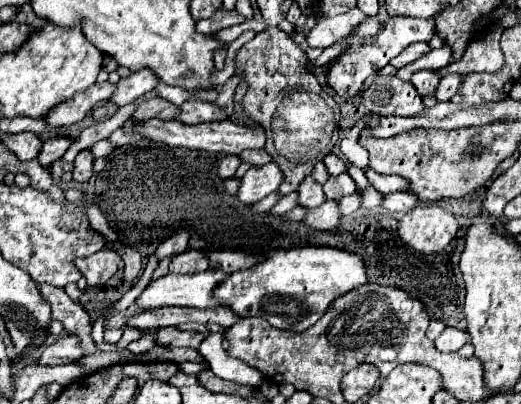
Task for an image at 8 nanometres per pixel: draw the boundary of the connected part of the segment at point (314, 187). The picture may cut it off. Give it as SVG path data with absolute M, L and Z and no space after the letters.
M312 176L304 178L304 182L298 188L298 194L300 194L300 206L306 206L306 208L316 208L326 202L322 184L318 184Z

